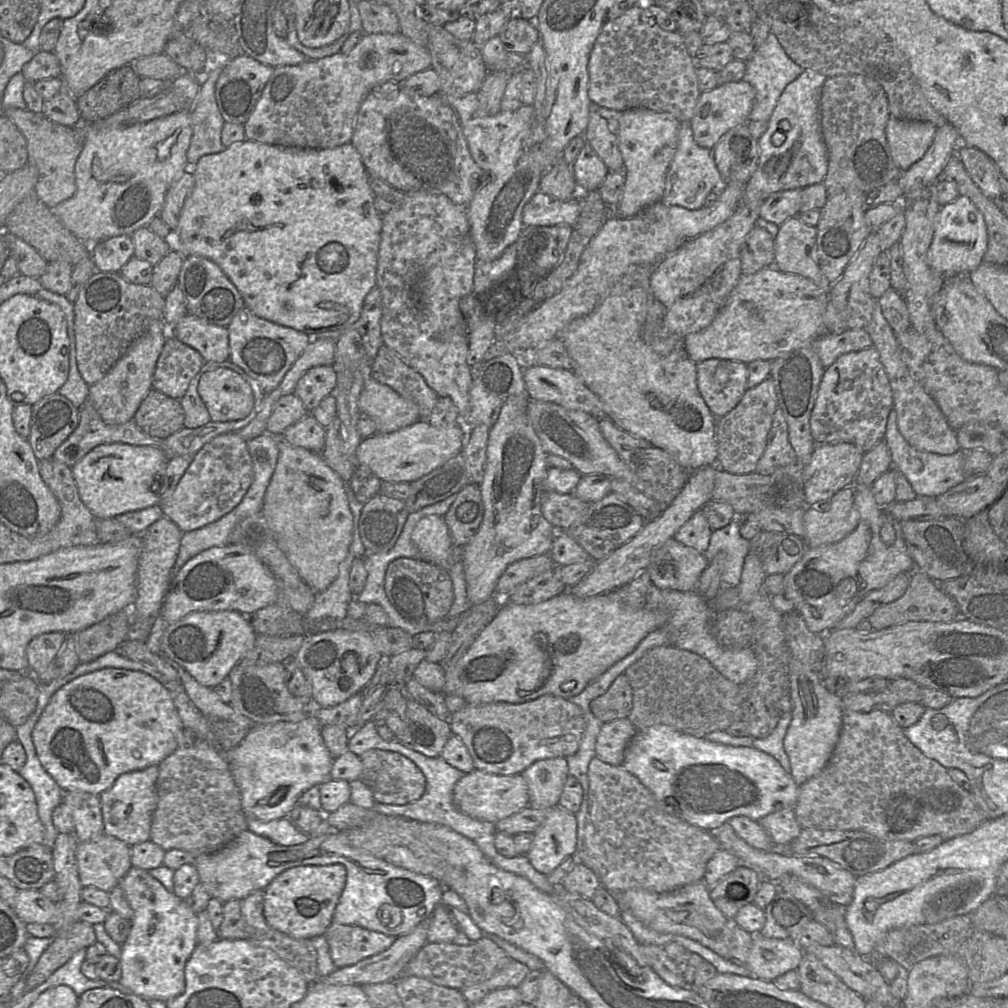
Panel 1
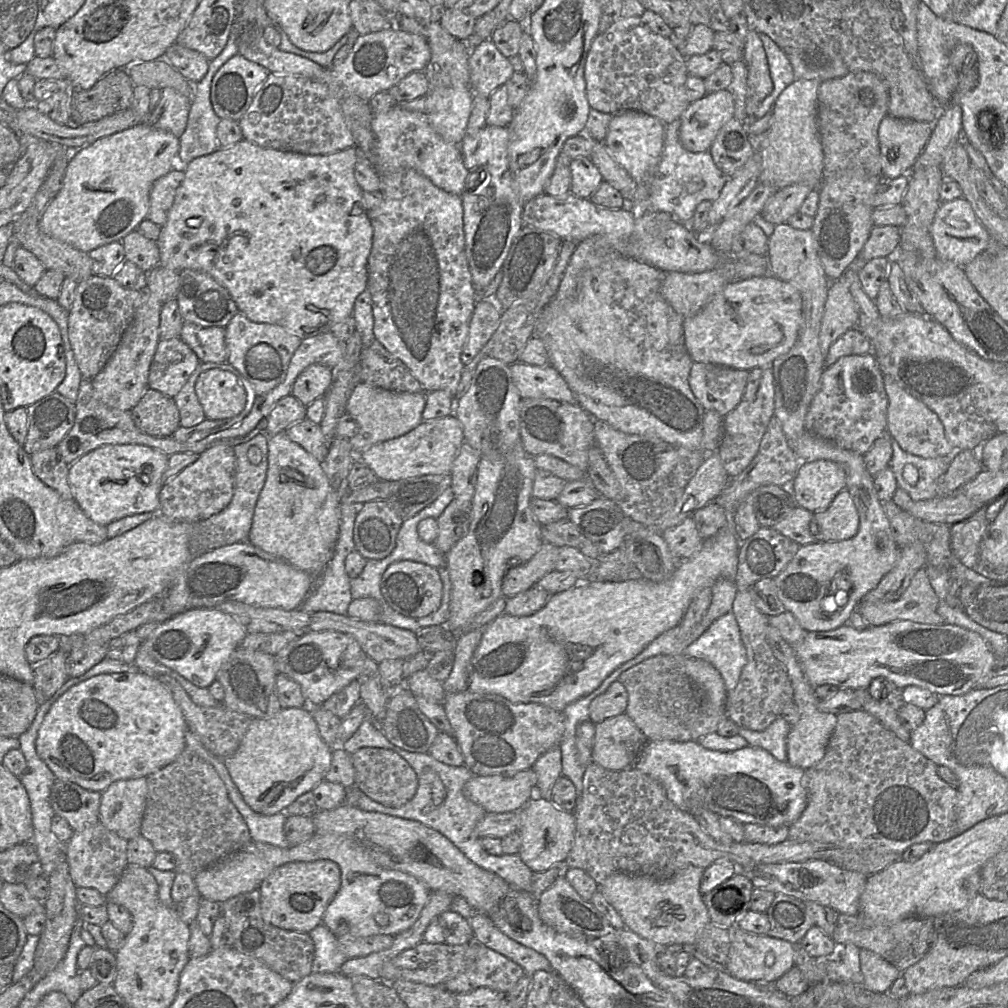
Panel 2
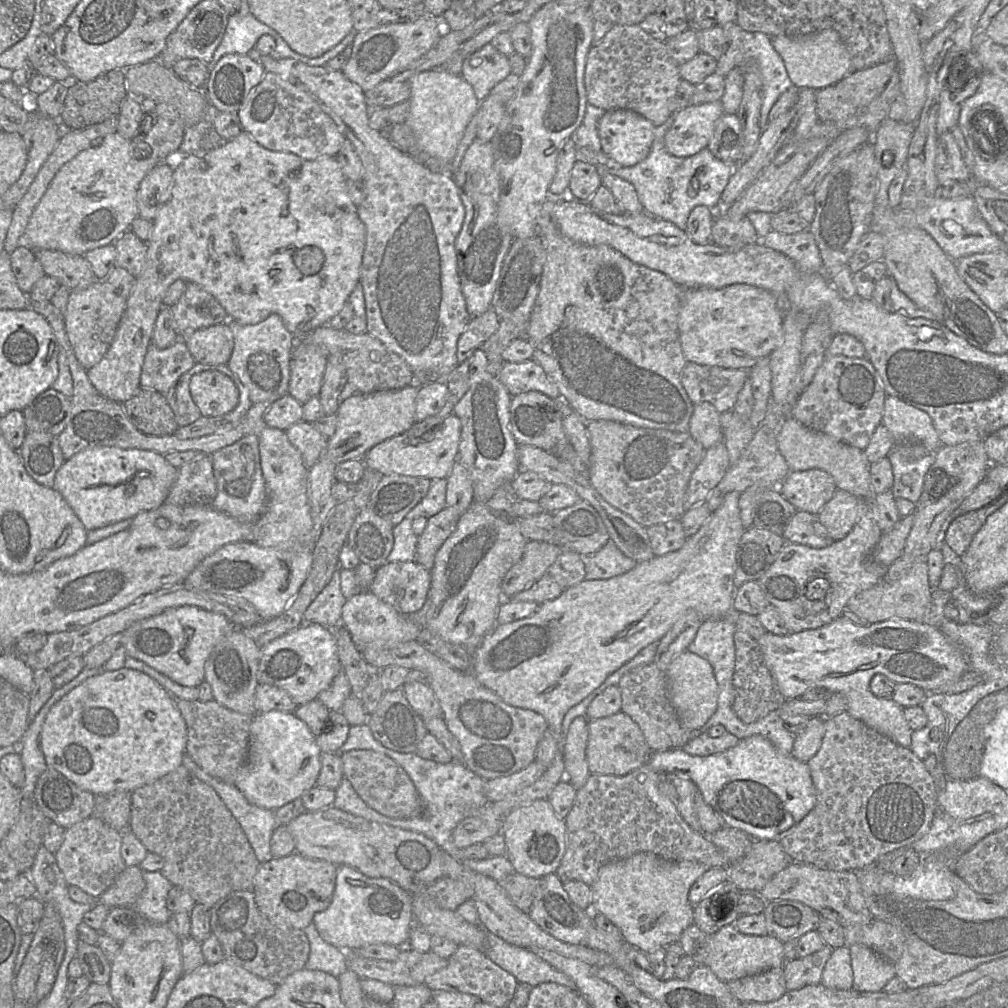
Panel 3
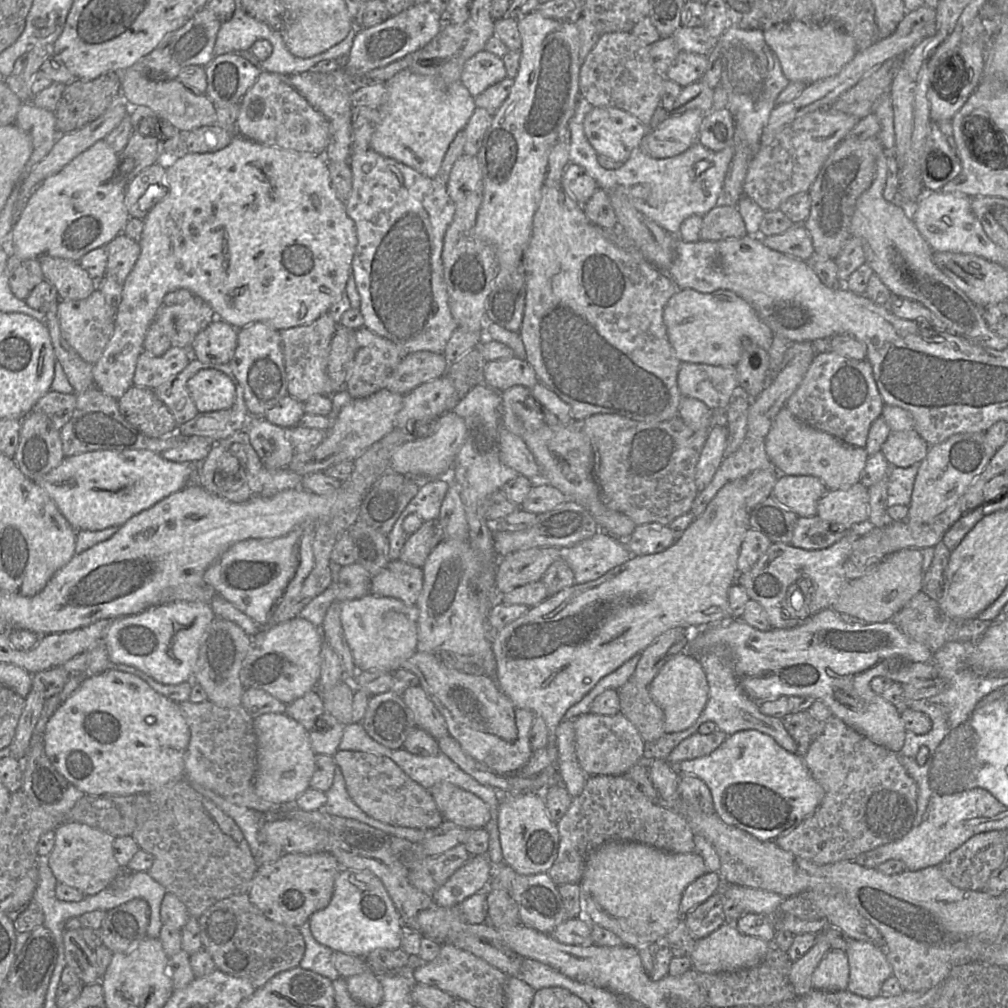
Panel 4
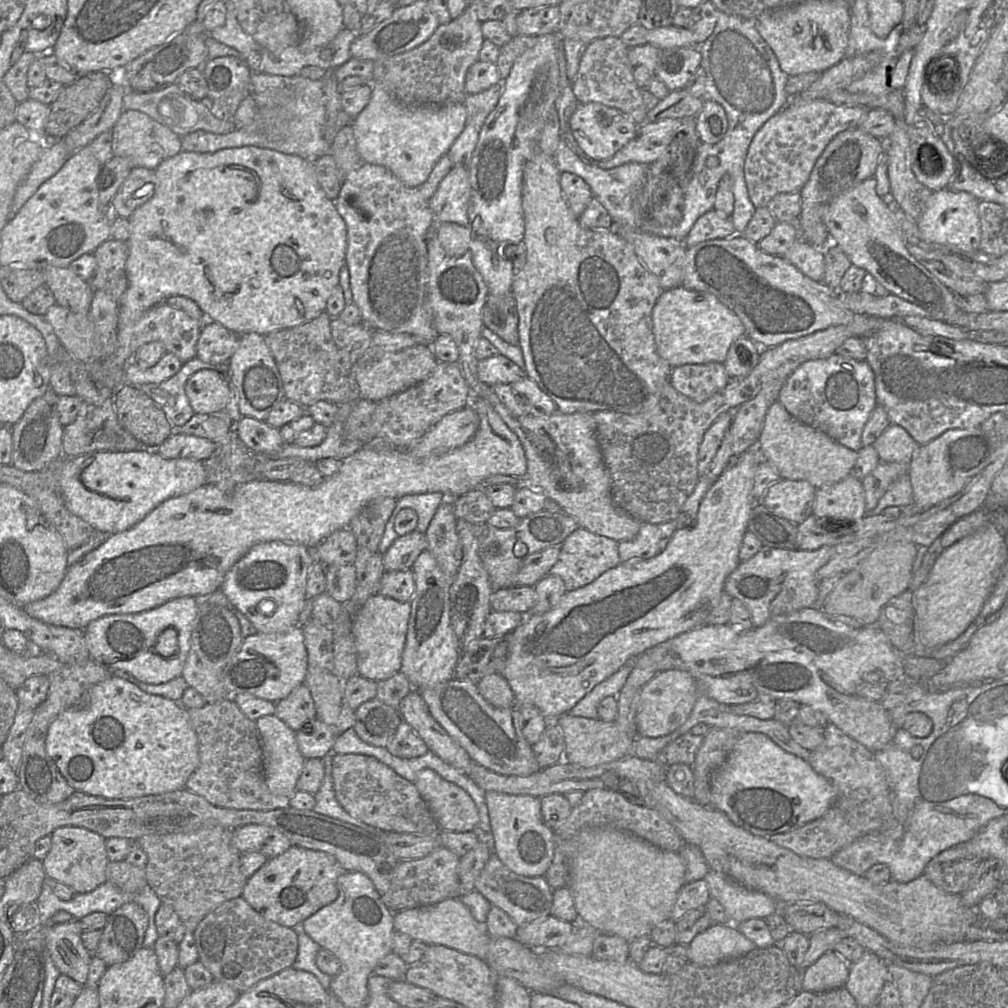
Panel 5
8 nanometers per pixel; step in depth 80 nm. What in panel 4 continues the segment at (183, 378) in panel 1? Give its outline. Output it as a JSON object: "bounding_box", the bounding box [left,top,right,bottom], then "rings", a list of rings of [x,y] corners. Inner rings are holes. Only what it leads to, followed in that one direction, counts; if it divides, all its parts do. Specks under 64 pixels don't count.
{"bounding_box":[133,346,191,389],"rings":[[[175,346],[161,356],[143,351],[136,363],[133,385],[154,389],[167,383],[188,365],[191,358],[188,349]]]}

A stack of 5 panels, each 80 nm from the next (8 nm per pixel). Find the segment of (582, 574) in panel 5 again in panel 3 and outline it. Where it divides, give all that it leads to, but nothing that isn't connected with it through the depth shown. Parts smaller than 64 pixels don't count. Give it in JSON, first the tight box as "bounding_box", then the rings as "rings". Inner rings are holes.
{"bounding_box":[581,540,637,580],"rings":[[[609,540],[600,550],[581,555],[585,565],[585,580],[609,579],[633,569],[637,562],[623,554]]]}

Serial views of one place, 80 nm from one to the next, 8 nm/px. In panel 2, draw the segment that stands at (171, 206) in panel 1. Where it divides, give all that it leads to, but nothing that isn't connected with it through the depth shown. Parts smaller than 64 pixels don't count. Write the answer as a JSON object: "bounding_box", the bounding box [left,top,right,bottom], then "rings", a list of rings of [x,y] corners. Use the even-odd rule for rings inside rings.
{"bounding_box":[147,164,185,226],"rings":[[[177,164],[168,173],[156,179],[149,194],[149,210],[147,219],[159,226],[167,220],[177,188],[185,176],[183,165]]]}

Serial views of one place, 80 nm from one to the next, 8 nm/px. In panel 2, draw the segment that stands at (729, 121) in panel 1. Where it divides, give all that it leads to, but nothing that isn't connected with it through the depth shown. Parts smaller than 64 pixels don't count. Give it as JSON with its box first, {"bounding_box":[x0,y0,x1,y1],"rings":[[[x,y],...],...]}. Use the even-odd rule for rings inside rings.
{"bounding_box":[679,89,734,152],"rings":[[[728,89],[690,103],[679,118],[680,143],[690,152],[710,150],[721,127],[734,117],[734,111],[734,98]]]}

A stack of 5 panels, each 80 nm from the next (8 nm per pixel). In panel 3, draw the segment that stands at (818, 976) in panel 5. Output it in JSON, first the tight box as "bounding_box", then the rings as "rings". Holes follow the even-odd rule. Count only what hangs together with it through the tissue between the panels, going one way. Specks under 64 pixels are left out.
{"bounding_box":[820,946,853,990],"rings":[[[848,946],[833,948],[825,964],[820,983],[828,988],[849,990],[853,984],[853,970]]]}

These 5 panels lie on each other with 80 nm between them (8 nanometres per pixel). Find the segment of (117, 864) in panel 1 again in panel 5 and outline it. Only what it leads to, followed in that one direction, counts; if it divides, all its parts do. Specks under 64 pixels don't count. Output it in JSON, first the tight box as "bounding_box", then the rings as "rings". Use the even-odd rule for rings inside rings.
{"bounding_box":[42,826,109,893],"rings":[[[63,826],[51,834],[51,848],[42,860],[47,878],[59,881],[76,893],[87,893],[107,882],[106,866],[109,862],[103,836],[86,828]]]}

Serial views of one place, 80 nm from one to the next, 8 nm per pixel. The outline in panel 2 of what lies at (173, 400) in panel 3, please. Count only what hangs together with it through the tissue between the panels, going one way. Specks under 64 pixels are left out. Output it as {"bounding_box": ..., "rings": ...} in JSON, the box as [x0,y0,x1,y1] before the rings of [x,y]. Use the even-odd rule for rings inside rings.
{"bounding_box":[173,361,246,427],"rings":[[[226,361],[214,364],[213,362],[200,362],[179,393],[173,397],[173,400],[179,410],[181,427],[192,427],[206,419],[203,408],[195,392],[195,383],[198,376],[203,373],[203,371],[211,369],[221,369],[231,372],[246,381],[246,378]]]}

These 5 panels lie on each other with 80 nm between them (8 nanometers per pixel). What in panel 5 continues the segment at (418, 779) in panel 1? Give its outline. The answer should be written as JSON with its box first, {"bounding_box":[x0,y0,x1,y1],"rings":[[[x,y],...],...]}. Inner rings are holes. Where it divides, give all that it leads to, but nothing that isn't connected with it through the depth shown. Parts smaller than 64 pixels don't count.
{"bounding_box":[332,754,441,835],"rings":[[[335,754],[332,758],[335,797],[352,817],[383,831],[436,835],[441,830],[414,783],[374,757],[362,754]]]}

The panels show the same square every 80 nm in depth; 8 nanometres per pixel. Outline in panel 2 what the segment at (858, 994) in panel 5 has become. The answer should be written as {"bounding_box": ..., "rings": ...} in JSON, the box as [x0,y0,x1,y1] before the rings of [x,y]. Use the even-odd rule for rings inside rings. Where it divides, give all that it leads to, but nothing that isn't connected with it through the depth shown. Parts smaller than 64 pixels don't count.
{"bounding_box":[860,949,901,992],"rings":[[[860,949],[862,986],[872,992],[887,992],[901,971],[880,955],[868,949]]]}

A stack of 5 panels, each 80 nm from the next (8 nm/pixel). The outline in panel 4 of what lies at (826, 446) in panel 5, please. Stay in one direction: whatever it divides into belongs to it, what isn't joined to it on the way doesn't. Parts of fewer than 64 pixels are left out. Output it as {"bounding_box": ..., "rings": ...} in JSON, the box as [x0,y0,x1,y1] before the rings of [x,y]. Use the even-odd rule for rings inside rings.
{"bounding_box":[764,407,868,490],"rings":[[[786,407],[775,416],[764,443],[766,454],[779,475],[811,475],[820,479],[828,490],[846,489],[860,482],[868,458],[864,448],[846,444],[798,420]]]}

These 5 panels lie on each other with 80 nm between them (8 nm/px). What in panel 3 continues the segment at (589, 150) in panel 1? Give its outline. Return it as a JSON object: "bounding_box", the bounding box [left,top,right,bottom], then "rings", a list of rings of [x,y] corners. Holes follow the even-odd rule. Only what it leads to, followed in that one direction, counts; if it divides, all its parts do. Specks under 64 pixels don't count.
{"bounding_box":[568,160,602,201],"rings":[[[576,160],[568,186],[571,197],[579,201],[589,201],[600,185],[602,180],[597,168],[592,164]]]}

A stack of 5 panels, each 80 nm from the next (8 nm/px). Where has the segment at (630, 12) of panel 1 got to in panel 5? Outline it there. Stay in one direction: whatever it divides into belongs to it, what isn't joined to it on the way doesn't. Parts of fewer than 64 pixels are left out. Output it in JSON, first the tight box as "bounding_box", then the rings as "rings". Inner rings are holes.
{"bounding_box":[572,37,648,125],"rings":[[[619,37],[598,38],[587,44],[579,63],[572,91],[579,103],[597,102],[617,108],[642,125],[648,109],[643,101],[643,88],[635,82],[628,60],[627,47]]]}

